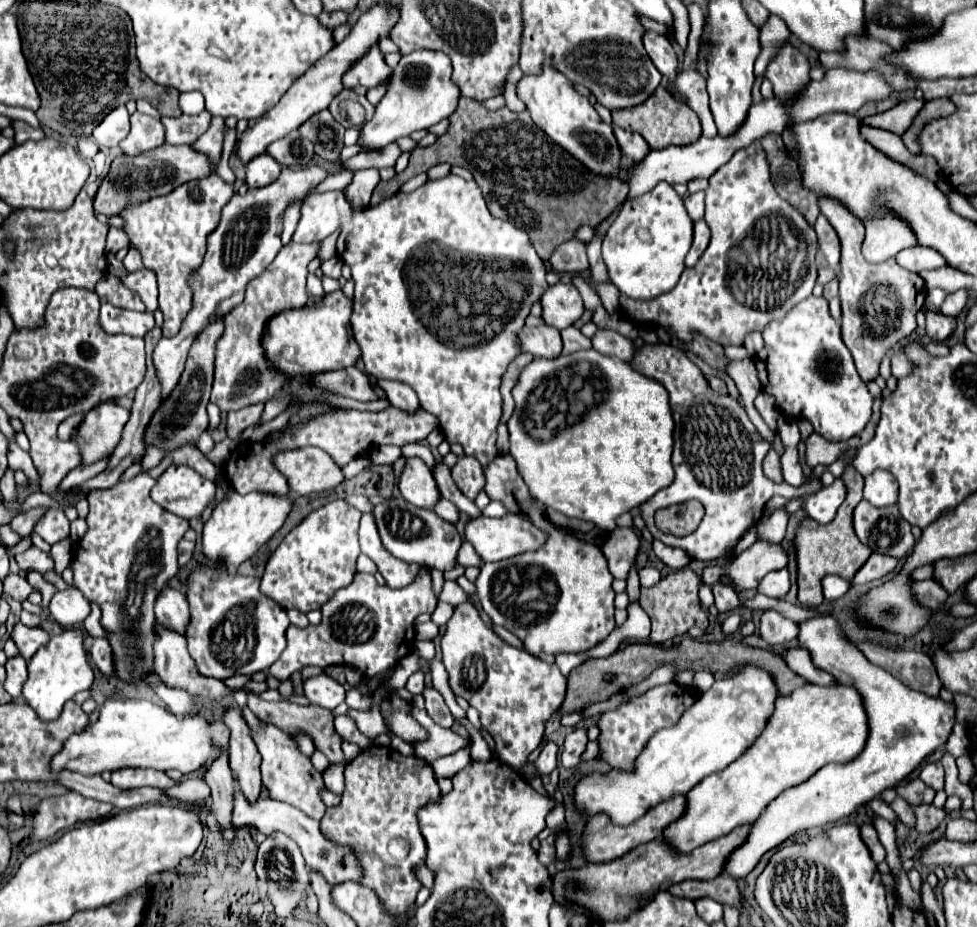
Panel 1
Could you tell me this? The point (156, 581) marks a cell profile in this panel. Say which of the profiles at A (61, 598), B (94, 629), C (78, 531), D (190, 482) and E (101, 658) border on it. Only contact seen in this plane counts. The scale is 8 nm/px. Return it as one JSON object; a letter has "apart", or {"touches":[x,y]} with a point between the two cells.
{"A":{"touches":[81,592]},"B":{"touches":[101,618]},"C":{"touches":[86,531]},"D":{"touches":[162,506]},"E":{"touches":[113,657]}}

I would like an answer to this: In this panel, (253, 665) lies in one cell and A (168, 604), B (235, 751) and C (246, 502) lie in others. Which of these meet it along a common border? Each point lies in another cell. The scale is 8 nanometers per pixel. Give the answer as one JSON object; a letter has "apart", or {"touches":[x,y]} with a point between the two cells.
{"A":{"touches":[189,613]},"B":"apart","C":{"touches":[227,566]}}

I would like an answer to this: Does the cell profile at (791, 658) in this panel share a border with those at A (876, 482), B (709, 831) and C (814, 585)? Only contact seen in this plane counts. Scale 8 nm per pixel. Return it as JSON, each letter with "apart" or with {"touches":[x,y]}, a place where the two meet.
{"A":"apart","B":{"touches":[821,684]},"C":"apart"}

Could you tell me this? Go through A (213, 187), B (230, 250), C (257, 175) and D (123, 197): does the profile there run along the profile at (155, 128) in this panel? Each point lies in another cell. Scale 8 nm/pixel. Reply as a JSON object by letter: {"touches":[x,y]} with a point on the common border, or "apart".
{"A":"apart","B":"apart","C":"apart","D":{"touches":[143,152]}}

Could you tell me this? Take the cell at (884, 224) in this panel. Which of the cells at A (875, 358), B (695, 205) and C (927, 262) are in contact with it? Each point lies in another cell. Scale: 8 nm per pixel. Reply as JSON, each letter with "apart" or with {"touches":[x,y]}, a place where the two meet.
{"A":{"touches":[862,253]},"B":"apart","C":{"touches":[904,249]}}

